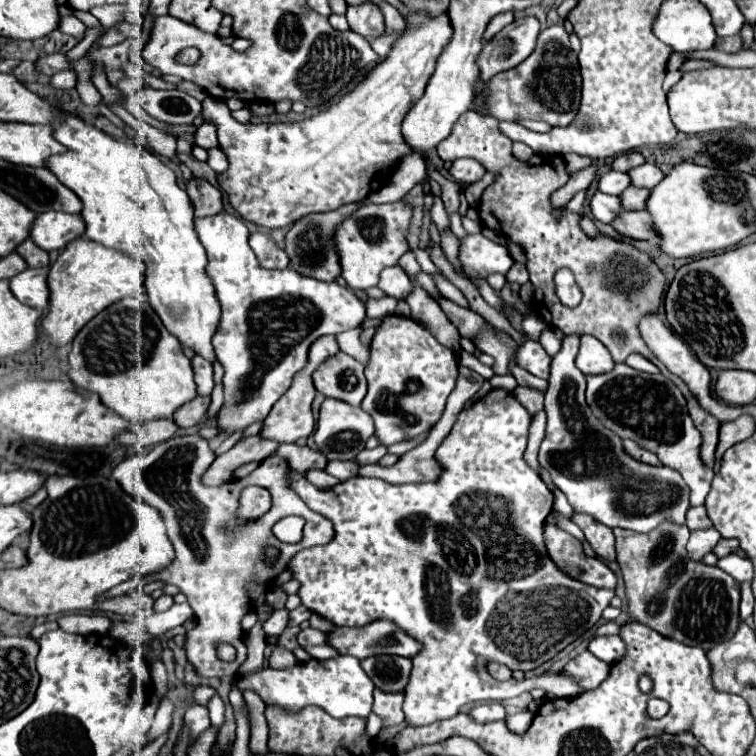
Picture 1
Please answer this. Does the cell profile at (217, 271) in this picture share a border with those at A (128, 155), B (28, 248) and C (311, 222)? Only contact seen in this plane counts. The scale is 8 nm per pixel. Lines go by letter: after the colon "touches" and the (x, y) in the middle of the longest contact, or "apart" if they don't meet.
A: touches (213, 286)
B: apart
C: touches (310, 276)

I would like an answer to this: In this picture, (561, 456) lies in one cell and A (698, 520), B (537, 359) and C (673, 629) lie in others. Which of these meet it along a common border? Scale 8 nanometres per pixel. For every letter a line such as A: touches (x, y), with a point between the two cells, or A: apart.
A: touches (685, 515)
B: touches (549, 368)
C: touches (657, 525)

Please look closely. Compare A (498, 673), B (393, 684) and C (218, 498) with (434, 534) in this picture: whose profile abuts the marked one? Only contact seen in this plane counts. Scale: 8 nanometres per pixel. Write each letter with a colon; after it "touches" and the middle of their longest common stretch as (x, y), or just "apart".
A: touches (498, 663)
B: touches (409, 674)
C: touches (315, 512)

